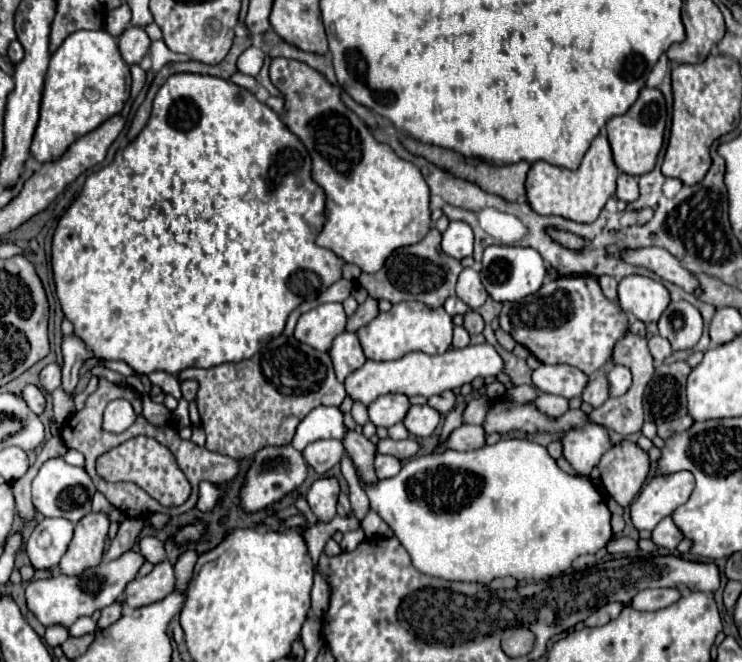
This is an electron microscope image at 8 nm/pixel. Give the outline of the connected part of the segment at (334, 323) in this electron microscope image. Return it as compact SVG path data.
M318 304L298 318L294 338L320 352L328 352L338 334L346 330L348 316L342 304Z

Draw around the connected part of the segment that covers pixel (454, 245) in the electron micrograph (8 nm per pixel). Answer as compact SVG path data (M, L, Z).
M450 222L448 230L442 234L442 250L456 258L462 260L466 256L472 256L474 248L474 232L466 222Z

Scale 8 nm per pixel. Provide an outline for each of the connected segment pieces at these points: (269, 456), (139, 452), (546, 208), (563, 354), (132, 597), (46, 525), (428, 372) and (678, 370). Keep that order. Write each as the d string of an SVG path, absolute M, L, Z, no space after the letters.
M292 444L260 448L252 456L252 464L250 464L250 468L246 472L246 478L244 478L244 484L238 492L240 510L246 512L246 514L254 514L254 512L270 508L278 500L282 500L286 494L300 488L302 482L308 478L308 470L310 470L310 466L304 460L302 452L296 450Z
M148 436L130 438L130 440L122 442L120 446L116 446L112 450L104 452L102 456L98 456L96 472L106 482L124 480L124 482L138 484L154 500L158 500L162 506L180 506L190 496L190 484L184 478L184 474L180 472L180 468L176 466L176 458L172 456L172 452L166 446L162 446L160 442L156 442L154 438L148 438Z
M600 132L594 138L578 170L566 170L560 166L552 166L548 162L534 162L526 180L528 202L532 210L538 214L554 214L574 222L590 224L598 218L608 198L616 194L616 178L618 178L618 168L614 164L606 132Z
M592 276L548 280L536 294L520 302L504 302L498 320L500 328L526 346L542 364L570 364L590 376L610 364L612 346L628 328L622 308L604 298L598 280Z
M164 560L156 564L148 576L136 578L126 586L124 602L130 608L140 608L154 604L172 592L174 592L174 568L168 560Z
M42 518L28 538L26 554L36 570L48 570L58 566L70 540L72 522L66 518Z
M484 342L478 346L466 346L462 350L450 348L448 352L438 354L438 356L430 356L424 352L410 352L392 362L366 360L362 368L358 368L346 378L344 386L346 386L346 394L354 402L362 402L364 406L368 406L378 396L384 396L384 394L406 394L406 396L422 394L430 398L434 394L442 394L444 390L454 390L458 386L464 386L472 382L474 378L496 376L502 372L502 368L504 368L504 362L498 356L498 352L490 344Z
M688 362L660 364L644 392L644 414L648 422L662 424L688 414L686 378L692 372Z

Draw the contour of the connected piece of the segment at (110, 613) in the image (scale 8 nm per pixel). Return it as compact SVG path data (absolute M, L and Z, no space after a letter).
M118 600L118 602L114 602L114 604L110 604L110 606L106 606L106 608L102 610L102 616L100 616L100 620L98 620L98 628L110 626L110 624L116 622L120 616L122 616L122 602Z

